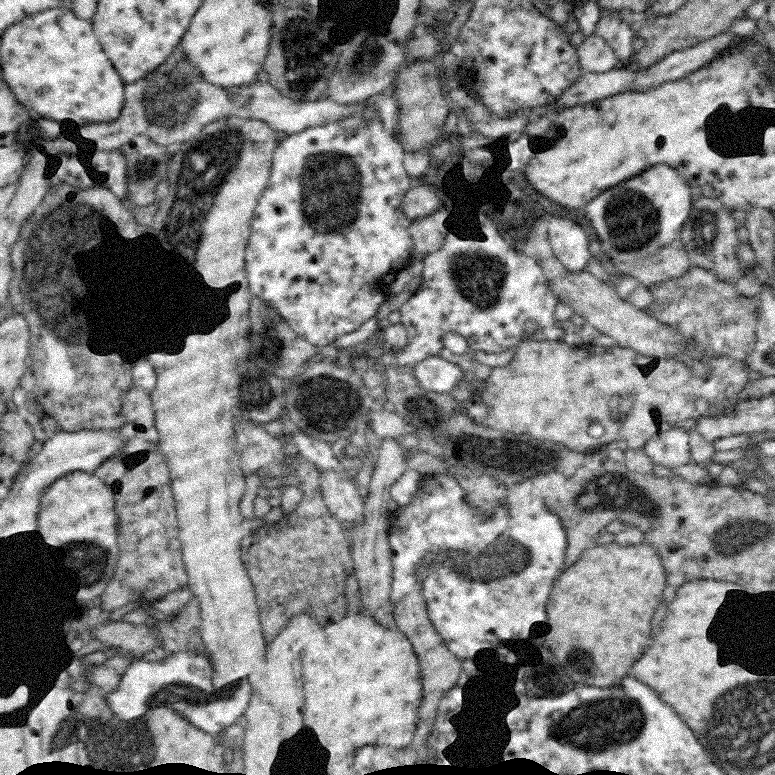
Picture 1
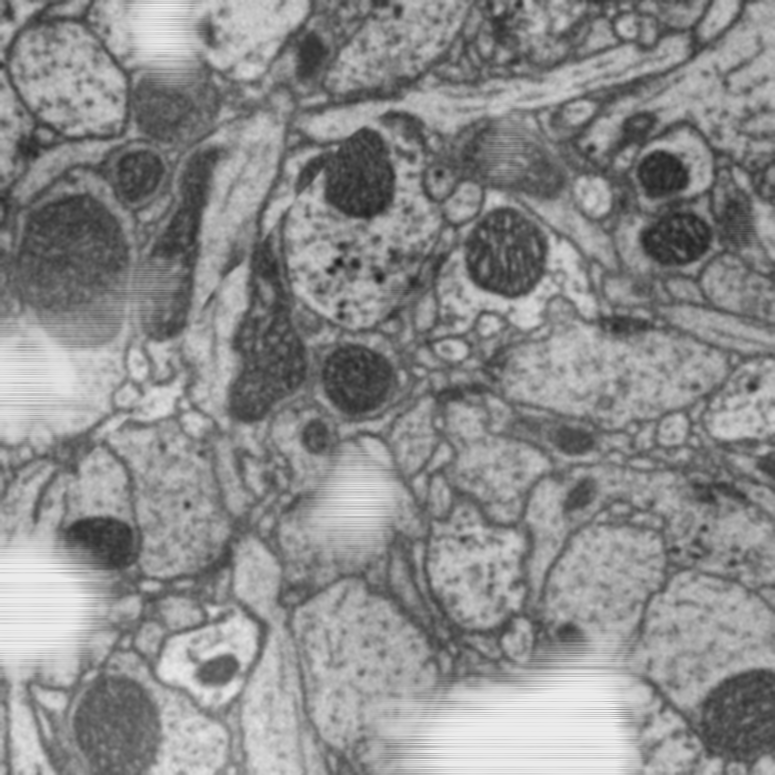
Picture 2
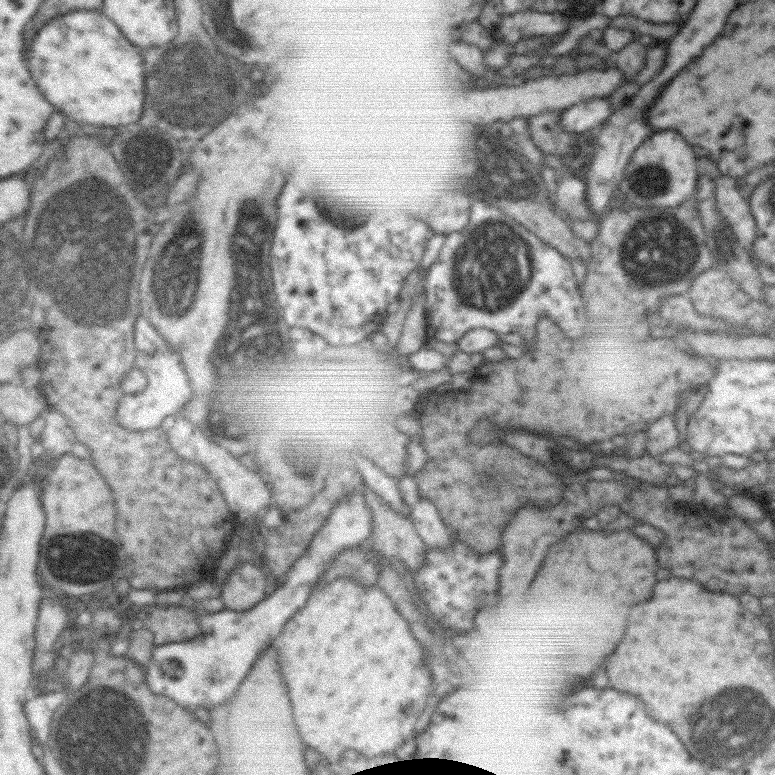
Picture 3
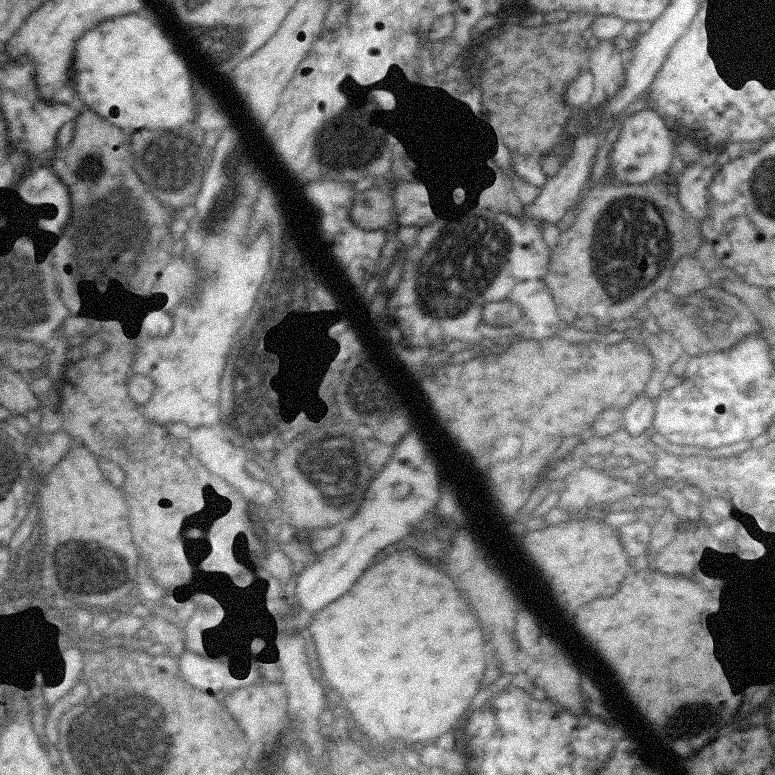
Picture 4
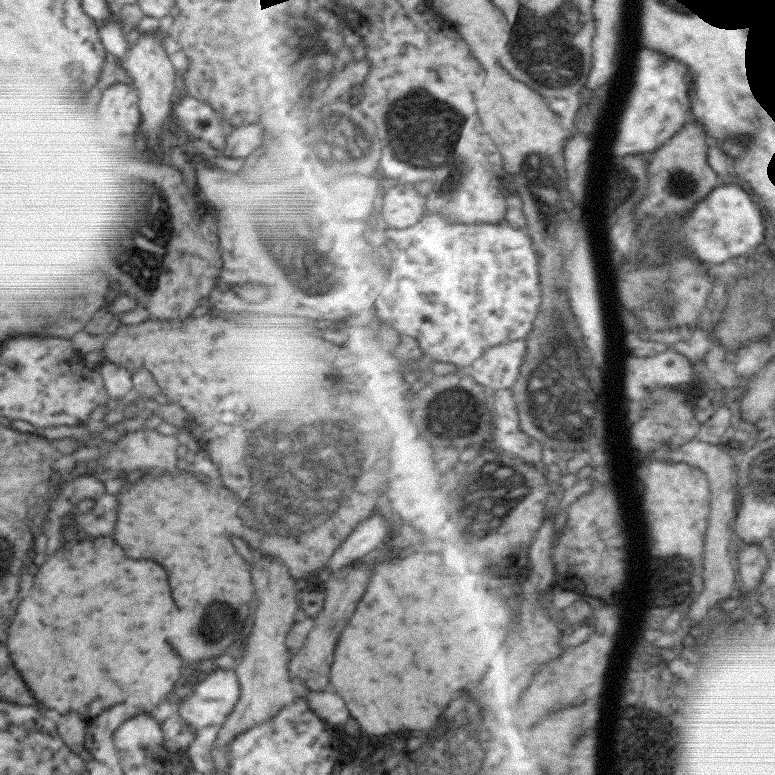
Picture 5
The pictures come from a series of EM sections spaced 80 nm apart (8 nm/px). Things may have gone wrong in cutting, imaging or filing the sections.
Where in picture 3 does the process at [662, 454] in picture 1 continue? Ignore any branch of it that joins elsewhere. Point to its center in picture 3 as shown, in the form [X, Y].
[662, 436]

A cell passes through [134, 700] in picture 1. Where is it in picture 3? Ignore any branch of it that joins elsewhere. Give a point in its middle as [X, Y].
[206, 671]

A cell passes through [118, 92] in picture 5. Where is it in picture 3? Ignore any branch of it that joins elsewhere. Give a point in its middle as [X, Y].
[662, 172]

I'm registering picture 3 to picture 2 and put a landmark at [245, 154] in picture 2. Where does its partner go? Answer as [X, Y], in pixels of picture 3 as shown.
[259, 140]

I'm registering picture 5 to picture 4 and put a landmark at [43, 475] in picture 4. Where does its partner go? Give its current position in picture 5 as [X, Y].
[710, 491]

